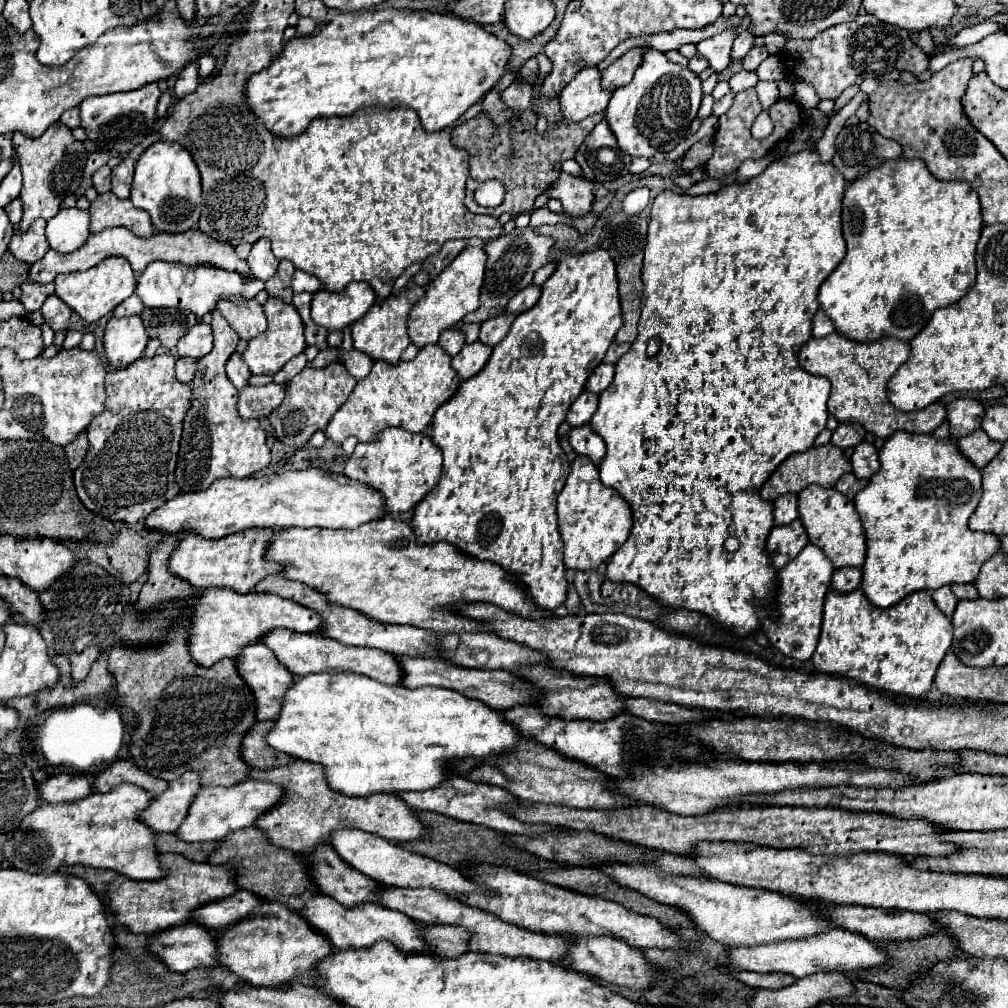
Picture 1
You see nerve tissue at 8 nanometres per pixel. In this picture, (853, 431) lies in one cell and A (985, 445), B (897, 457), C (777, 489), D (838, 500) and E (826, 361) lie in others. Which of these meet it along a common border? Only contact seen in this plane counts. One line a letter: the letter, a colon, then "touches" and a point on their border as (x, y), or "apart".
A: apart
B: apart
C: touches (837, 446)
D: apart
E: touches (855, 422)

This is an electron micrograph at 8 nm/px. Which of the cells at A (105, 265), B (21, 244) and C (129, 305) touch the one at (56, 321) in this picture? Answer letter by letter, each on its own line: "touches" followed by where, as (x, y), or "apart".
A: touches (63, 301)
B: apart
C: apart

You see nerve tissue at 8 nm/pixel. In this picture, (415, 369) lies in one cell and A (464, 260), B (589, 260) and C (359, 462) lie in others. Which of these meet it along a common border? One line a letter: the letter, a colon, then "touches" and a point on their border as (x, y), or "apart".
A: touches (428, 344)
B: touches (445, 402)
C: touches (389, 427)

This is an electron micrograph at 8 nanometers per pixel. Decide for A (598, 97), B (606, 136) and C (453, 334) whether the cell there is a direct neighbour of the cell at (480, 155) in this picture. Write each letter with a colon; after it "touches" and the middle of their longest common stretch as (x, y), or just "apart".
A: touches (584, 118)
B: touches (587, 136)
C: apart

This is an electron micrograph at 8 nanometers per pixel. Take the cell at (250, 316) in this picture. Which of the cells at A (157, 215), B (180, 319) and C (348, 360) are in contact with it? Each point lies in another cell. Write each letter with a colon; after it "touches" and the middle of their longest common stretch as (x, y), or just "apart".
A: apart
B: apart
C: apart

